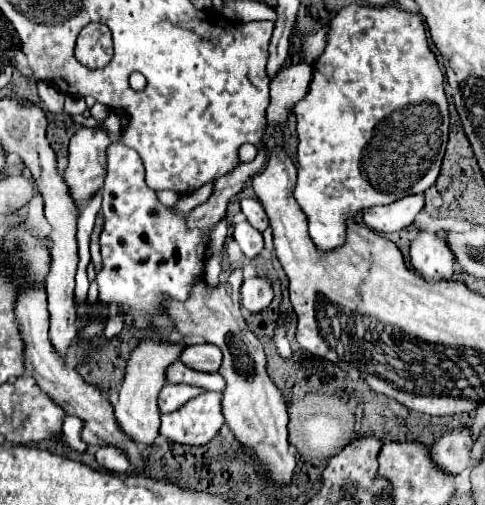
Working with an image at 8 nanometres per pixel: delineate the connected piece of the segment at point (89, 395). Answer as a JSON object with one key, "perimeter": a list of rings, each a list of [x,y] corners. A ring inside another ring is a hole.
{"perimeter":[[[23,284],[19,288],[19,302],[15,306],[15,314],[17,320],[21,324],[21,332],[25,336],[25,366],[29,370],[29,374],[37,380],[39,388],[49,394],[49,398],[61,406],[65,410],[65,414],[73,414],[77,418],[83,420],[83,428],[81,428],[81,440],[87,442],[89,446],[115,446],[121,448],[125,452],[125,456],[129,458],[131,466],[135,470],[143,470],[145,462],[139,454],[139,448],[133,440],[129,440],[125,434],[121,434],[121,430],[117,430],[117,422],[113,418],[113,406],[109,404],[109,400],[105,398],[105,394],[101,390],[97,390],[95,386],[87,384],[73,368],[69,368],[63,358],[53,352],[53,346],[49,342],[47,330],[49,330],[49,310],[47,310],[47,294],[45,294],[45,286],[39,284]]]}

